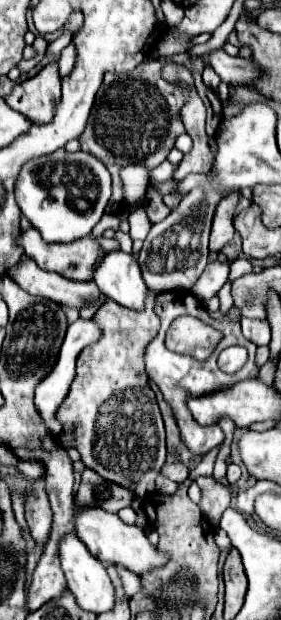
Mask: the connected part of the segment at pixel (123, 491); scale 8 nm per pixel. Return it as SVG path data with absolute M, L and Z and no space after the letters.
M85 469L81 477L83 479L75 495L77 505L91 505L109 513L117 513L123 507L131 507L131 503L137 499L133 491L127 491L127 487L119 487L117 483L101 479L101 475L91 469Z

